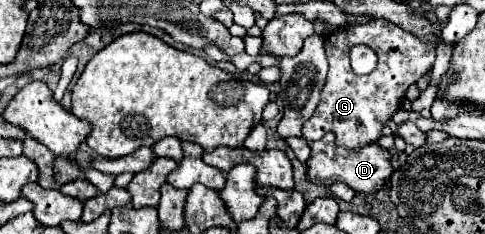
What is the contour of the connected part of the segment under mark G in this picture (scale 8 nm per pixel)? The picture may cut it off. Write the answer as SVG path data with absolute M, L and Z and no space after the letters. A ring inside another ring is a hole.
M388 20L340 26L324 38L324 50L330 66L328 76L322 88L322 98L312 118L304 124L302 136L306 140L318 140L326 132L334 132L338 146L344 148L360 148L376 142L382 136L380 126L400 108L408 86L418 82L418 78L432 68L436 58L432 44L422 42L414 34L406 34L400 26L394 26ZM356 44L366 44L378 54L376 70L366 76L358 76L350 68L350 48Z

